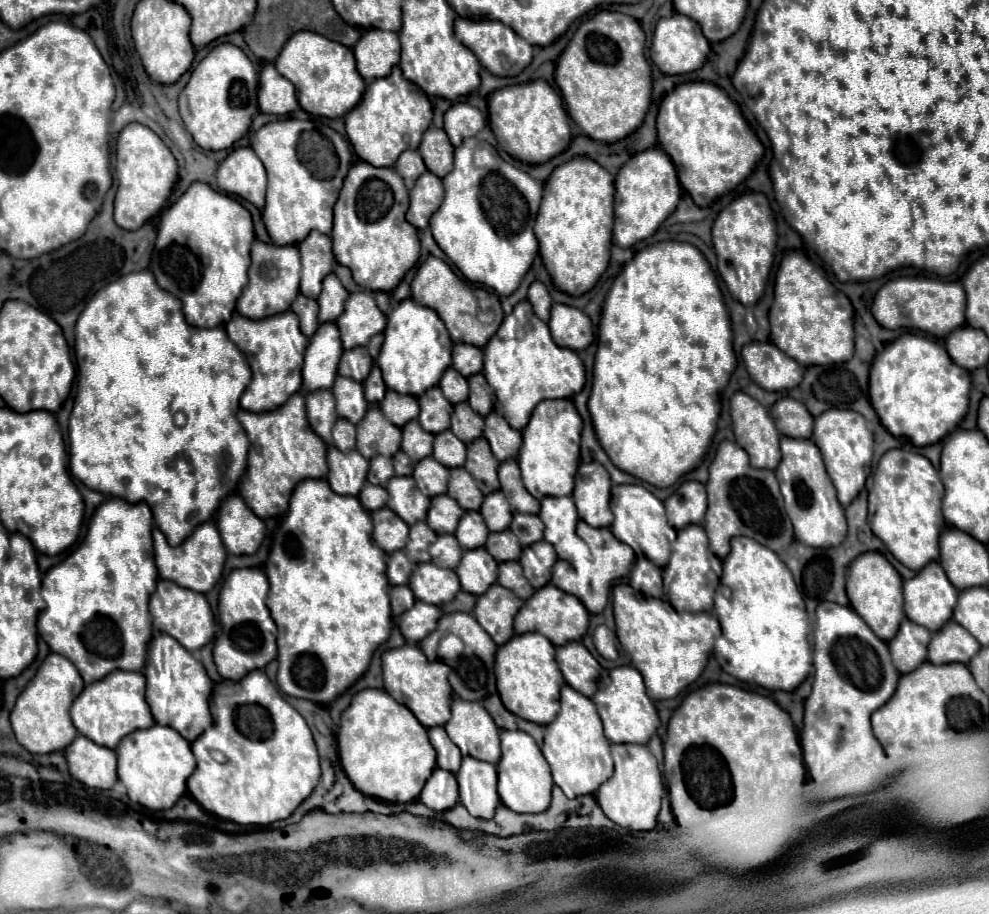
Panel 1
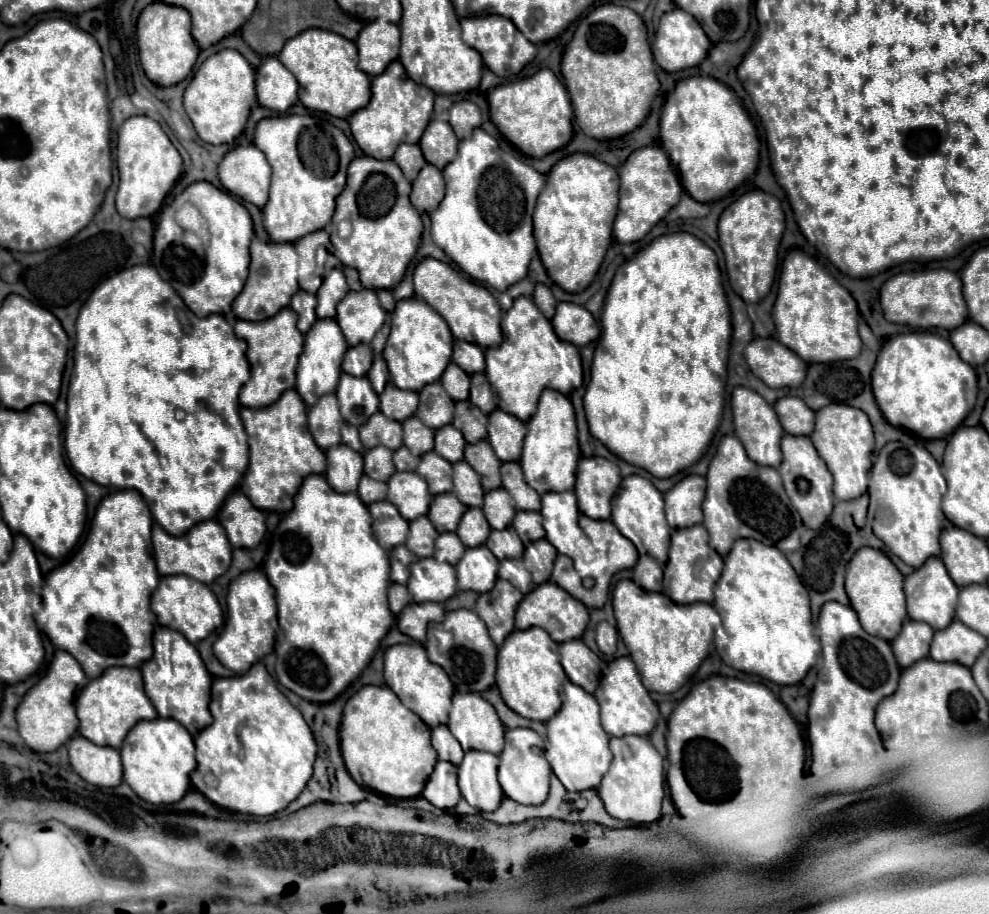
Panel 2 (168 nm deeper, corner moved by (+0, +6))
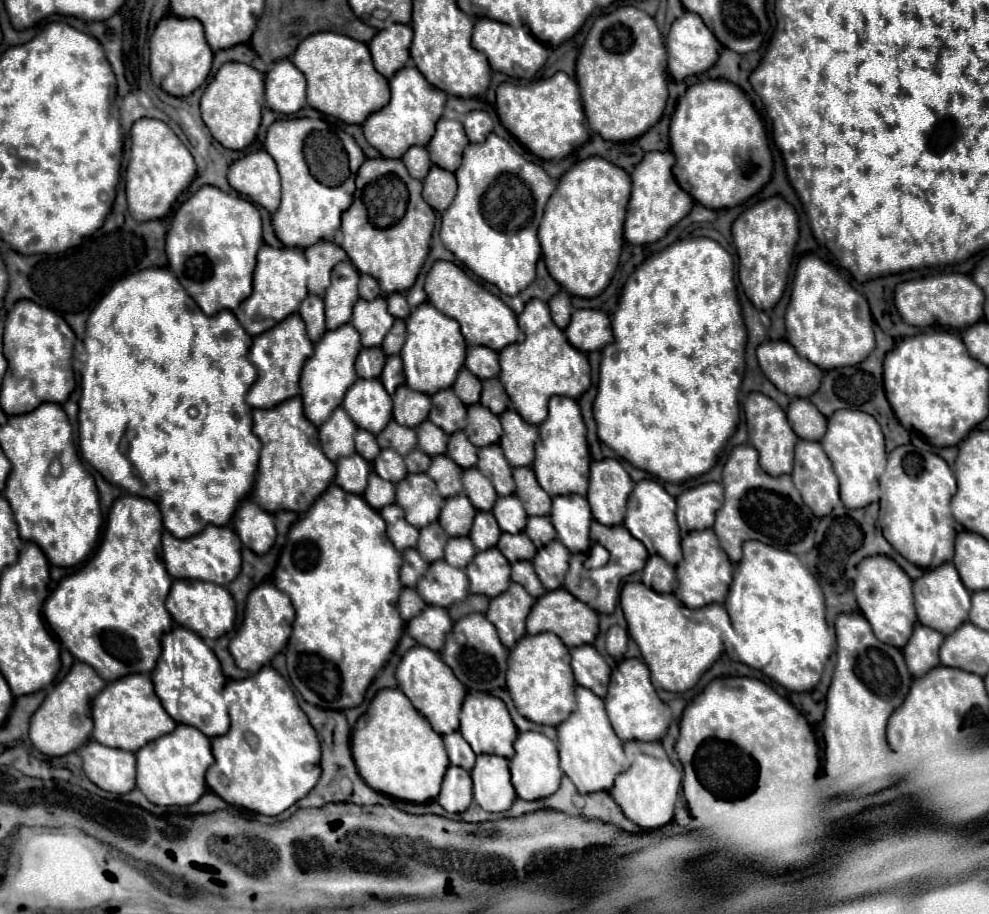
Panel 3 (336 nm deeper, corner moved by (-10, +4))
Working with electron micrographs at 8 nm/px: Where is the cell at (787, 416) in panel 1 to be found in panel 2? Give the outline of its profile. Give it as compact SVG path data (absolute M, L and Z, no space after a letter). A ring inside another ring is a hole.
M785 396L775 402L775 412L787 434L809 436L813 432L815 412L797 396Z

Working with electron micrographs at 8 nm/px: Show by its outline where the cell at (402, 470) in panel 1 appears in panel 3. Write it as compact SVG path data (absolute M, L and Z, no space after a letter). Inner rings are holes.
M413 450L407 458L405 458L405 464L407 464L407 470L411 474L415 472L427 472L427 468L431 466L431 458L427 454L423 454L421 450Z

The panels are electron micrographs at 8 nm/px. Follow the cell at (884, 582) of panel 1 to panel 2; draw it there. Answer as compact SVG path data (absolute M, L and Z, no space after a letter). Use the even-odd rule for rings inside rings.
M859 548L853 560L847 564L845 573L845 590L851 608L857 612L861 626L871 636L883 638L891 642L907 616L905 610L905 594L903 594L903 574L895 568L895 564L875 548Z

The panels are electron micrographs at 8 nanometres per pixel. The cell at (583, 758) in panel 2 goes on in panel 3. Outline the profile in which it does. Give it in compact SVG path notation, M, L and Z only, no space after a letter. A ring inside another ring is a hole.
M575 686L575 696L577 710L557 726L561 770L571 778L571 782L577 786L581 794L611 790L615 776L629 766L623 752L623 742L613 732L603 700L599 696L595 696L591 690L583 686Z

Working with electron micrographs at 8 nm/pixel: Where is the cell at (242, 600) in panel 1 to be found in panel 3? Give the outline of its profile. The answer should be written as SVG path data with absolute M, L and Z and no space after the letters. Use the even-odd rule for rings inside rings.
M261 582L259 586L255 586L247 596L243 624L229 644L229 652L235 658L235 664L247 672L259 672L263 666L267 666L271 658L279 654L287 644L293 618L295 610L291 606L291 600L273 582Z

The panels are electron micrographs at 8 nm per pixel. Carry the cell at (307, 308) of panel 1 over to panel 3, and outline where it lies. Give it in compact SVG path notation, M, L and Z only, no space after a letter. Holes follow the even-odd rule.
M309 294L301 306L299 306L299 316L305 320L307 324L307 334L313 342L317 342L323 332L327 330L325 328L325 304L323 304L323 298L315 296L315 294Z

